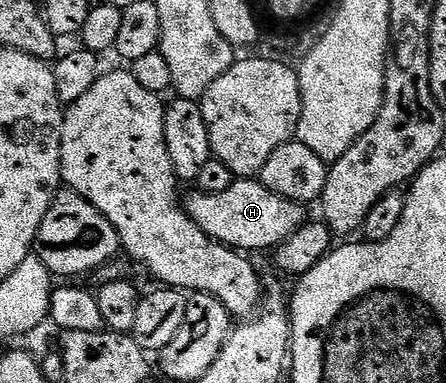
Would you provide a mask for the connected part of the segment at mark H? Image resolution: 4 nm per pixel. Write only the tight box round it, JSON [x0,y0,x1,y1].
[184,178,307,253]

